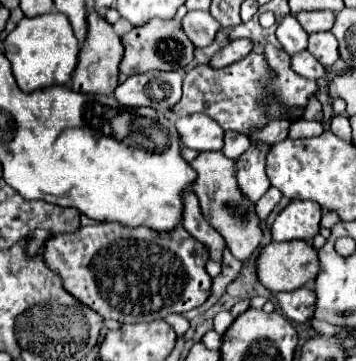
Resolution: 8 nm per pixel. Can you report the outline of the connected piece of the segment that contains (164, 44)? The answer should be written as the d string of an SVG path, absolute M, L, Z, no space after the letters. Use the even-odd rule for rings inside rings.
M152 19L142 27L134 27L130 33L122 37L124 45L124 57L120 61L120 71L124 75L138 75L146 73L150 69L162 69L162 71L180 71L194 59L194 45L184 35L180 21L170 19Z

